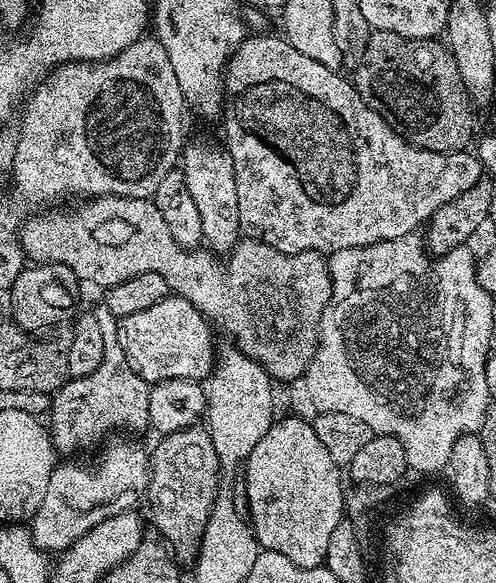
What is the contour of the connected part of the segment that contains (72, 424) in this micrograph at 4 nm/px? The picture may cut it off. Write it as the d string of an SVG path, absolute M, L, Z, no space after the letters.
M104 304L93 307L96 320L100 320L100 332L104 332L104 352L106 359L92 372L83 378L70 378L62 387L54 391L48 415L50 440L55 451L62 456L74 456L77 450L85 446L94 446L109 430L123 426L126 430L146 430L148 420L148 396L151 383L145 382L128 364L120 348L118 319L108 312Z

